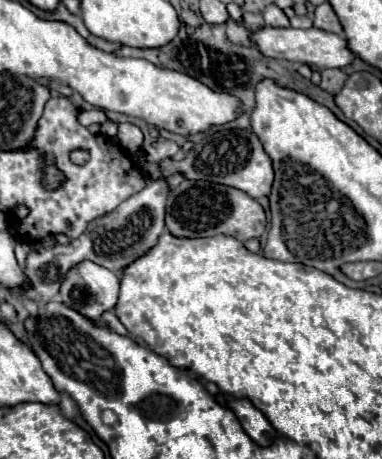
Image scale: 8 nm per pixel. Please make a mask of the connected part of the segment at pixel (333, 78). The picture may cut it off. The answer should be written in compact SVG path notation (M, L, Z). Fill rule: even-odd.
M328 68L328 70L322 70L322 82L320 82L320 88L330 92L330 94L338 94L346 82L348 74L340 68Z

